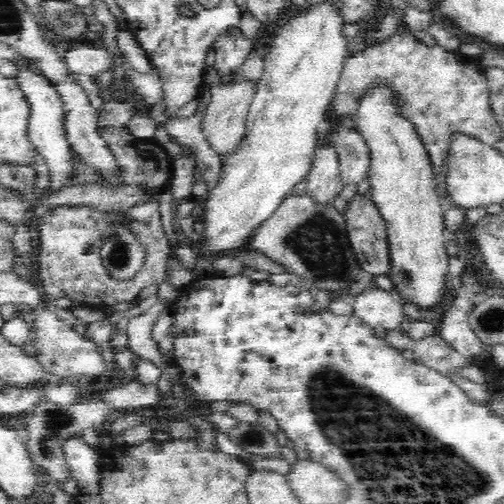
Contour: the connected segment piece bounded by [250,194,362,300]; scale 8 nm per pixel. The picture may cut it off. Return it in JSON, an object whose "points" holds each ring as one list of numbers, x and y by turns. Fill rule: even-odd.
{"points":[[294,194,288,195,277,208,277,211,254,232,250,246,255,251,262,253,262,255,278,261,278,264,288,274,298,277,301,281,312,283,310,290,313,290,315,287,320,290,326,290,331,298,335,297,349,300,349,295,344,295,343,293,350,289,362,272,358,259,348,240,346,217,340,214,334,206,324,207,314,202,306,194,301,196]]}

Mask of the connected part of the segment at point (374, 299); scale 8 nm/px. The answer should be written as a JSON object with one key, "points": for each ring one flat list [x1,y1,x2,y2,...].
{"points":[[380,288,363,291,354,297,351,302,355,307,354,314,371,328,385,328,388,332,400,329,400,324,402,324,406,316,403,311,401,299,397,295,388,293]]}

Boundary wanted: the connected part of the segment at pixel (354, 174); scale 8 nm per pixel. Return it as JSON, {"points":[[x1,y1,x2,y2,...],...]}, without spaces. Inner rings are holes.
{"points":[[346,123,334,124,331,142,339,154,340,180,345,185,359,185,368,179,371,156,364,138]]}

